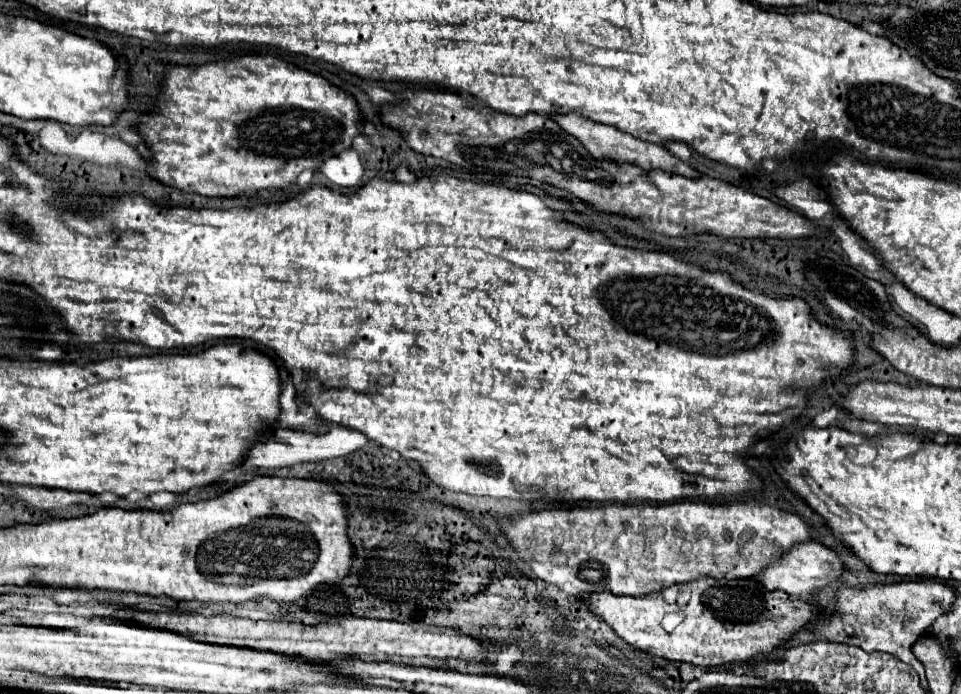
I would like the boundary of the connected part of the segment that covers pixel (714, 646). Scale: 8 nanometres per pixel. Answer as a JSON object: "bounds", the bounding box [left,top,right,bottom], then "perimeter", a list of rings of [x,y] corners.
{"bounds":[582,578,814,668],"perimeter":[[[706,578],[684,584],[684,588],[690,588],[692,596],[690,602],[686,602],[686,618],[674,632],[666,632],[662,628],[662,618],[670,610],[678,608],[674,590],[650,592],[646,596],[616,596],[612,592],[600,592],[586,596],[582,602],[590,614],[602,618],[626,644],[658,658],[710,668],[726,662],[746,662],[760,652],[772,652],[814,618],[810,604],[790,600],[782,590],[768,592],[764,586],[748,578]]]}

